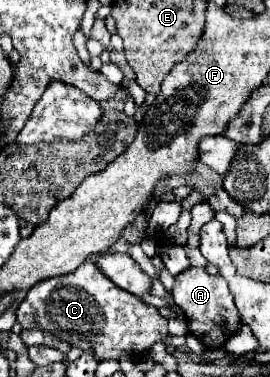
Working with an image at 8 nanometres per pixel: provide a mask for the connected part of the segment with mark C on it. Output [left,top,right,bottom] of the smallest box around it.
[16,261,168,361]

